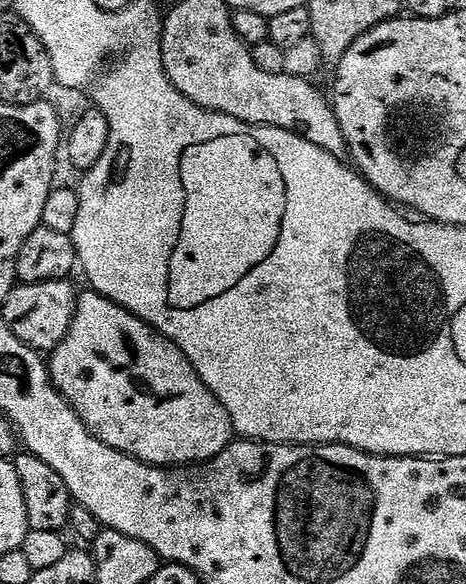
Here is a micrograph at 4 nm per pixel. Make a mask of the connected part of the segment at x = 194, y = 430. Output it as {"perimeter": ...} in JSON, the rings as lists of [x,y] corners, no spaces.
{"perimeter":[[[86,289],[86,292],[79,294],[76,299],[74,309],[74,320],[68,329],[68,333],[62,341],[62,350],[54,348],[58,352],[58,359],[49,356],[48,364],[53,384],[62,392],[62,396],[67,403],[73,407],[74,411],[82,418],[83,425],[90,430],[90,434],[95,435],[104,445],[108,445],[117,451],[123,451],[125,455],[131,455],[134,459],[139,459],[141,463],[150,463],[153,467],[181,467],[183,465],[197,465],[205,463],[207,459],[215,459],[219,453],[229,447],[235,438],[236,432],[234,423],[230,420],[228,409],[215,397],[204,385],[204,381],[196,373],[192,361],[184,357],[184,353],[173,341],[157,334],[143,319],[137,319],[131,311],[124,310],[110,299],[105,299],[93,289]]]}

